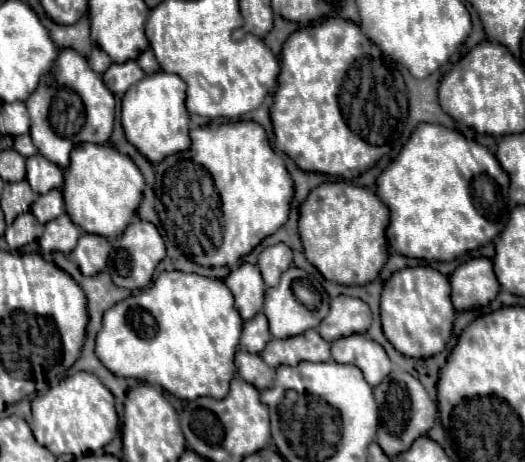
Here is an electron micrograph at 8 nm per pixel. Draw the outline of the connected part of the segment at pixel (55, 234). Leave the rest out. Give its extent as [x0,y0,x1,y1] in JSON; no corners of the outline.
[38,213,82,253]

